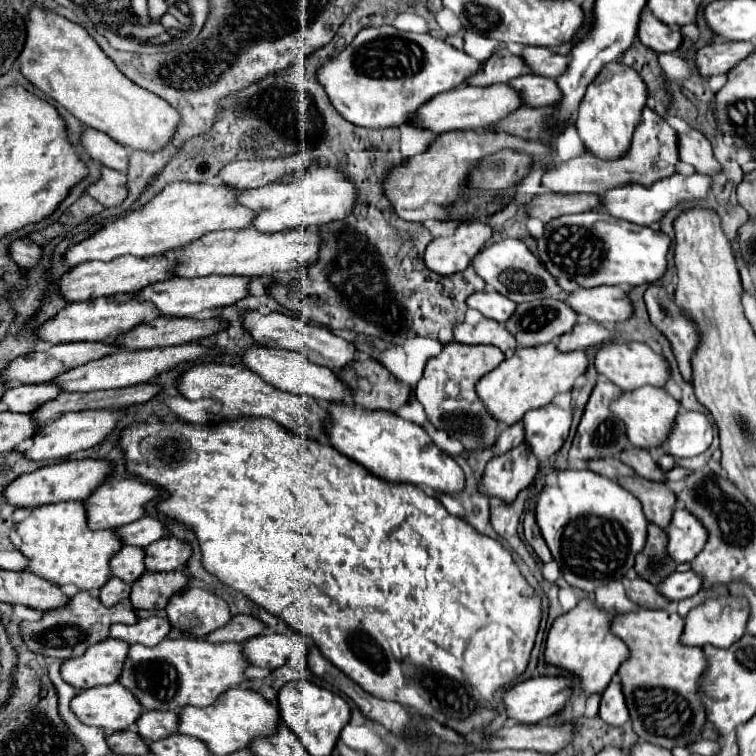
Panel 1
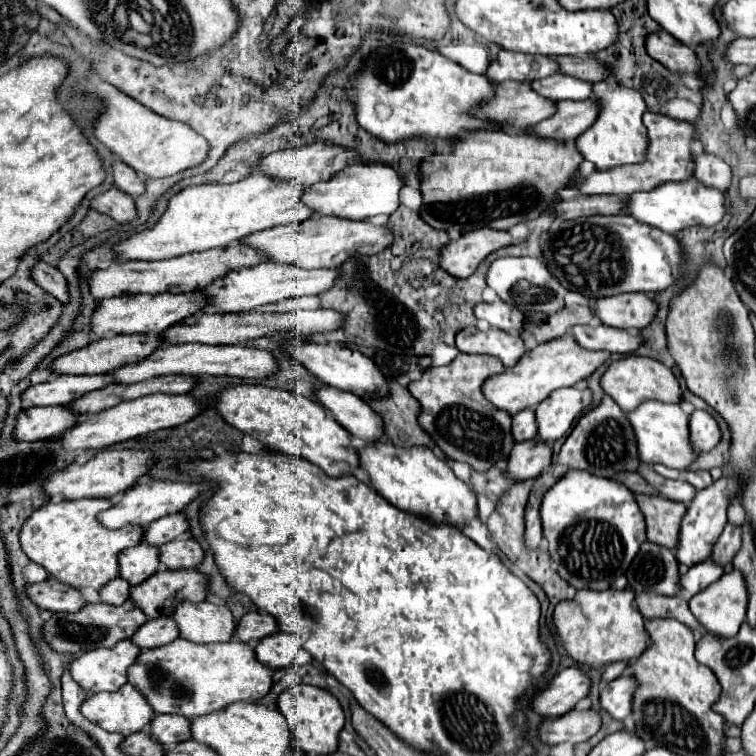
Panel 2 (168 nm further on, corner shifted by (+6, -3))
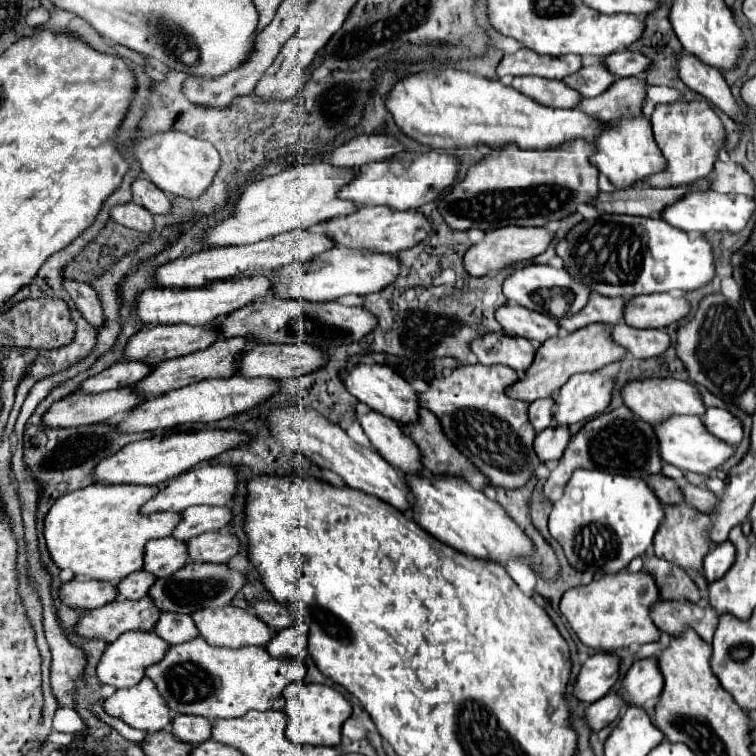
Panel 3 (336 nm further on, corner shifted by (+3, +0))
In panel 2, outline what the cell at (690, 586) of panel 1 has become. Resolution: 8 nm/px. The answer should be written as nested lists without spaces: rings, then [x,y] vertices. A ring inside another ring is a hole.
[[[701,561],[701,563],[689,567],[689,571],[685,575],[681,575],[679,589],[687,595],[695,595],[695,593],[703,591],[707,585],[711,585],[713,581],[717,581],[721,575],[723,575],[723,567],[715,565],[713,561]]]

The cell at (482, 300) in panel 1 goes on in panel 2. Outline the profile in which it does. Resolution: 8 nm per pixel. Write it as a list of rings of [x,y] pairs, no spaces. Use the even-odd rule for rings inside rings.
[[[493,301],[493,303],[479,303],[475,305],[475,317],[487,321],[491,327],[503,329],[507,333],[521,331],[521,321],[525,321],[525,313],[521,313],[517,307],[507,305],[505,301]]]

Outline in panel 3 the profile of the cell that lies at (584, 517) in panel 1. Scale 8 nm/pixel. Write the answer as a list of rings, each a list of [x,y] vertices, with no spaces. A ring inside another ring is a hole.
[[[576,470],[566,486],[564,496],[554,502],[548,526],[550,534],[562,544],[564,554],[574,568],[582,572],[594,570],[602,574],[614,574],[624,570],[632,558],[644,554],[646,548],[652,546],[652,538],[662,522],[664,522],[664,504],[658,500],[658,496],[642,478],[606,474],[600,470]]]

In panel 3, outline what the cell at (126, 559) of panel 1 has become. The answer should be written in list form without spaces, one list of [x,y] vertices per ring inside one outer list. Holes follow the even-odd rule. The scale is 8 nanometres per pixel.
[[[172,536],[158,538],[146,544],[144,570],[152,572],[156,578],[168,578],[186,566],[188,560],[188,546],[184,540],[176,540]]]

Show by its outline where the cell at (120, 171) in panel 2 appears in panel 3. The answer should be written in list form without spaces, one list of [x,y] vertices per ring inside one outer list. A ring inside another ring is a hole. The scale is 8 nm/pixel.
[[[138,178],[132,184],[132,194],[134,202],[144,206],[150,214],[170,214],[172,210],[172,198],[146,178]]]

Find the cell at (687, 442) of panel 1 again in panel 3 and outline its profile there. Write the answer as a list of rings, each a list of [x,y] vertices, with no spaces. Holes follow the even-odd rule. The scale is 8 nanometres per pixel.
[[[708,408],[706,414],[702,416],[702,422],[714,436],[722,438],[724,442],[728,442],[732,446],[740,444],[740,440],[744,436],[742,422],[724,408]]]

